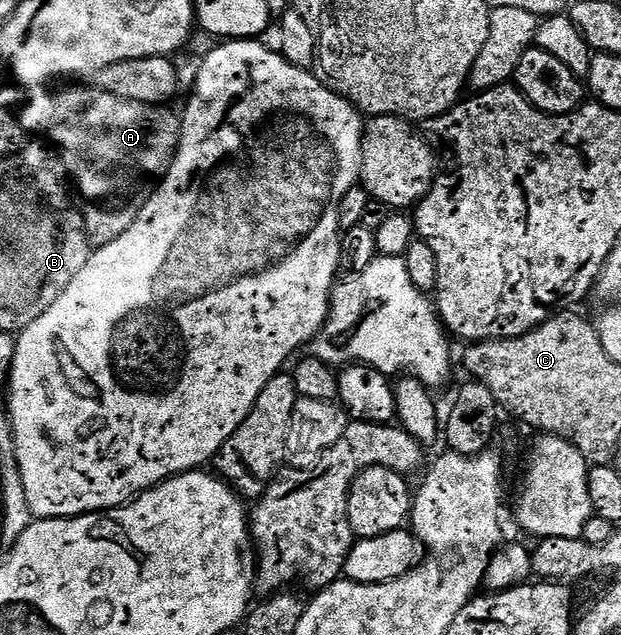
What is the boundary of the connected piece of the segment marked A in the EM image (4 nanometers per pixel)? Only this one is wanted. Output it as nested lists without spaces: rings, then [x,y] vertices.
[[[92,85],[56,91],[53,95],[36,95],[31,99],[32,96],[19,108],[20,124],[29,133],[47,137],[58,148],[78,200],[80,215],[84,218],[89,243],[98,248],[110,245],[110,241],[118,241],[118,237],[138,221],[146,201],[150,201],[160,182],[168,176],[176,148],[180,146],[181,116],[168,111],[172,109],[167,106],[151,107],[138,101],[126,101],[114,97],[114,93],[98,91]]]

